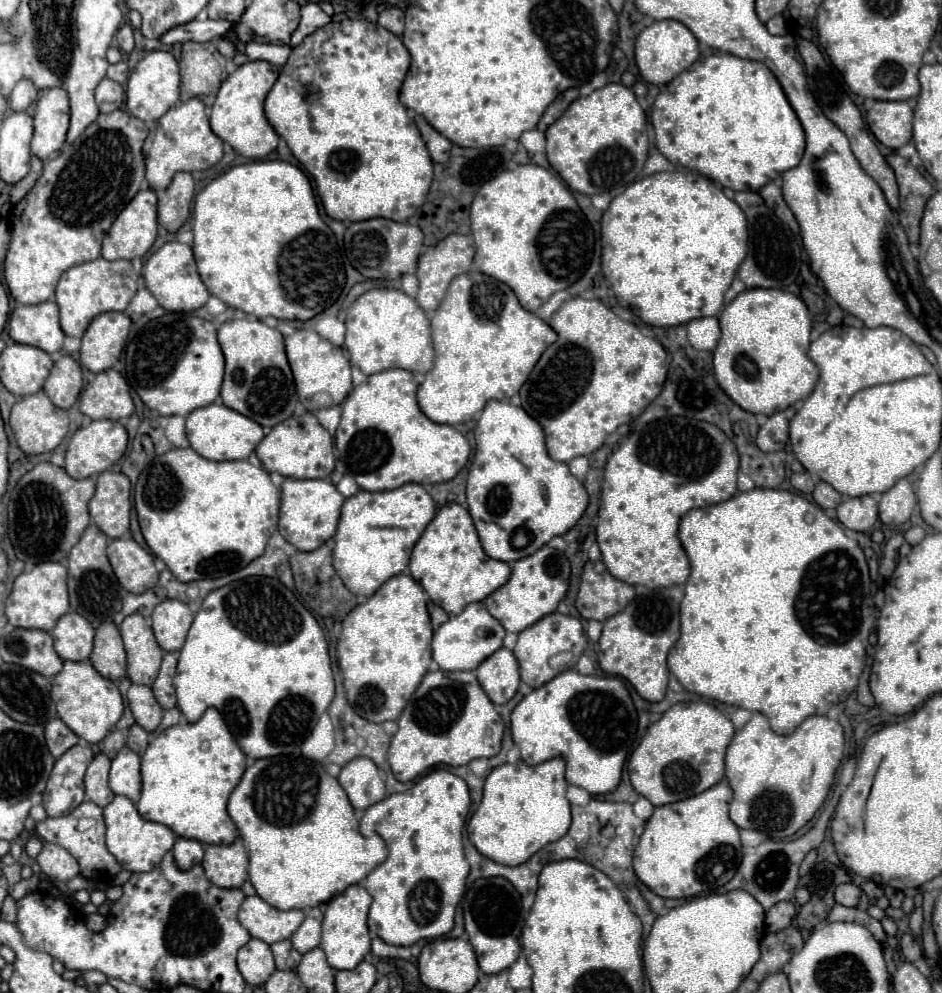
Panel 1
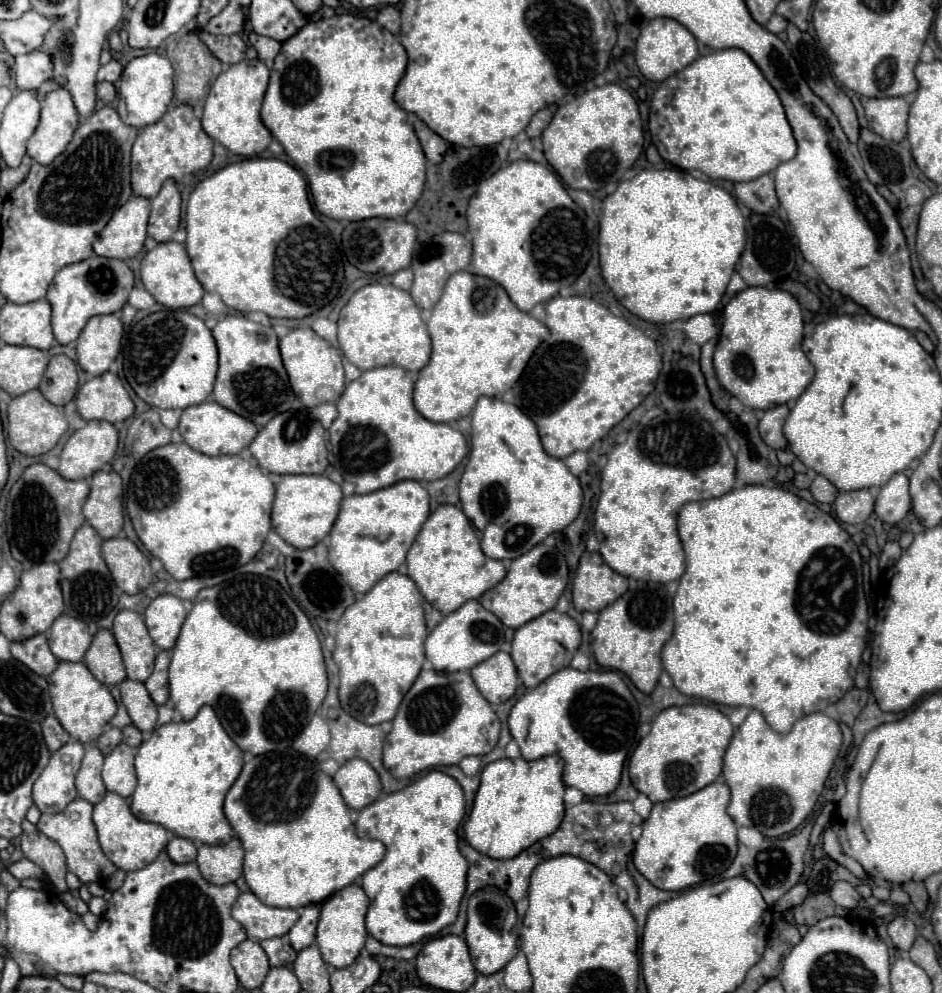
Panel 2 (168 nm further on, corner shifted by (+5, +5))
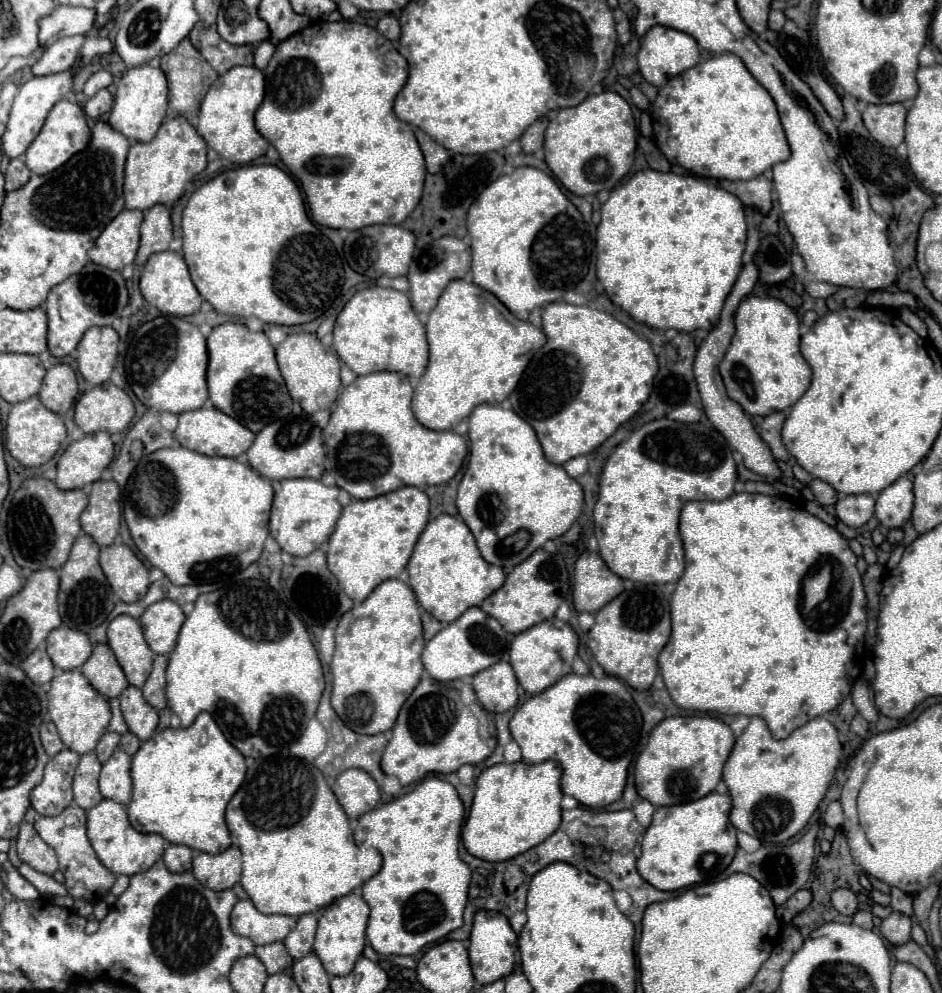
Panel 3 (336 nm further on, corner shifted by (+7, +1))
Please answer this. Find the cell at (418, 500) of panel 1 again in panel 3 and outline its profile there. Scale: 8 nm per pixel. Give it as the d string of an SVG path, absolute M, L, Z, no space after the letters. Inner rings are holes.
M402 486L394 492L370 500L352 500L342 510L336 530L327 542L326 564L338 578L342 590L354 602L362 602L380 582L398 578L412 554L420 532L426 526L424 520L428 520L428 510L428 496L414 486ZM412 532L416 532L416 536L412 536ZM408 540L412 540L412 544L408 544Z

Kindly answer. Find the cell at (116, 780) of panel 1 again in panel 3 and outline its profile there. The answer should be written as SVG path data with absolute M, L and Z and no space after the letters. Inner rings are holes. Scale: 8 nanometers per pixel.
M116 750L100 772L100 794L104 798L116 800L118 804L128 804L132 800L131 778L132 756Z

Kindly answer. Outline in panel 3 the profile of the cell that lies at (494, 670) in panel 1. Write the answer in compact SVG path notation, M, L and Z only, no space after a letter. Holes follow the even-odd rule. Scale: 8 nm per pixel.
M508 662L478 672L472 678L472 688L488 712L506 712L518 702L518 682Z

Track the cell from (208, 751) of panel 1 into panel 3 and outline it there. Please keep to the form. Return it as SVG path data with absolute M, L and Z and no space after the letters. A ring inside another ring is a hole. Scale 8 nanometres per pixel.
M202 712L188 728L156 732L132 756L134 796L128 804L130 824L138 832L160 834L172 844L184 844L208 854L222 852L232 844L224 810L244 776L244 756L224 738L214 718Z

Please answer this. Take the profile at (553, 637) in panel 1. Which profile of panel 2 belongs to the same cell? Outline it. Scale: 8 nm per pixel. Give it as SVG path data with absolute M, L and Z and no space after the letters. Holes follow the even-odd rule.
M556 610L544 612L542 616L530 620L528 624L520 626L511 642L510 656L514 660L516 670L526 688L536 688L542 680L552 676L554 672L570 666L572 656L580 646L580 626L568 614L560 614Z

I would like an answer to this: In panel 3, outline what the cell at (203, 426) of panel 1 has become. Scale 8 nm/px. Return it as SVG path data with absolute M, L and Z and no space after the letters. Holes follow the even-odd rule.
M198 408L182 412L178 416L178 428L174 430L174 436L180 442L180 446L188 450L194 450L204 456L228 456L228 458L236 458L242 452L246 452L254 440L254 432L250 432L246 426L230 418L228 414L220 412L218 408Z

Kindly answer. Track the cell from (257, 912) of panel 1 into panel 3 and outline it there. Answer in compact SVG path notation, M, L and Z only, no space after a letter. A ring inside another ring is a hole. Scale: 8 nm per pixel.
M238 900L230 914L230 922L236 934L250 938L254 944L280 942L296 926L292 916L258 912L252 900Z

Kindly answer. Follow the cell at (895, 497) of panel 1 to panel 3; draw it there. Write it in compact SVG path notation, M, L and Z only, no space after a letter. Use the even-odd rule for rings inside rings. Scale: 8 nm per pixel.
M902 476L876 498L876 518L886 528L902 528L912 514L912 482Z

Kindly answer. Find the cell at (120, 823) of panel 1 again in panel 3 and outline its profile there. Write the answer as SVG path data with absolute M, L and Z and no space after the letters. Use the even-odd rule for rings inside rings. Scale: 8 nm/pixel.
M102 800L98 806L88 810L88 840L96 850L100 862L114 874L138 874L146 872L156 860L162 858L164 838L158 834L144 834L130 826L126 808L114 800Z

